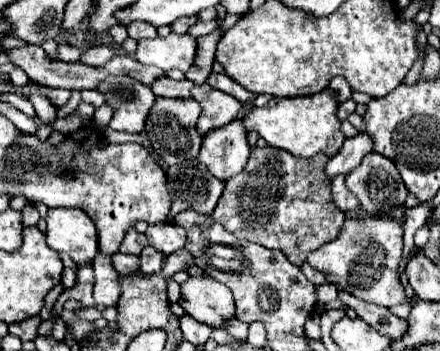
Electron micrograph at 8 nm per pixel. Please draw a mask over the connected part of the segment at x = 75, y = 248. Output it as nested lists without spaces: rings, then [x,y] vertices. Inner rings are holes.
[[[49,209],[47,245],[59,253],[67,253],[79,267],[89,265],[99,253],[97,229],[89,215],[81,209]]]

